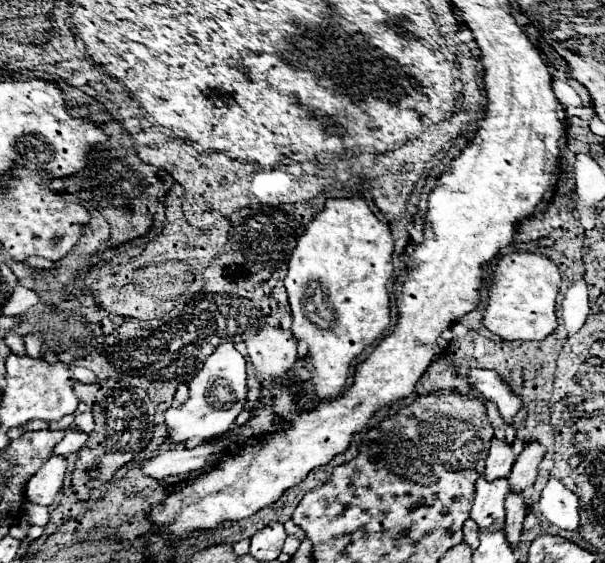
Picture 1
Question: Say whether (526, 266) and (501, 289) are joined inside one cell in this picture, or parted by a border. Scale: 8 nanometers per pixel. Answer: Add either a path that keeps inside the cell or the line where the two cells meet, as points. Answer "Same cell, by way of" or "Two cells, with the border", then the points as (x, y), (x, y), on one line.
Same cell, by way of (514, 289)

